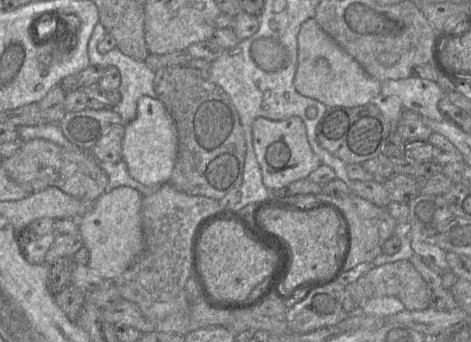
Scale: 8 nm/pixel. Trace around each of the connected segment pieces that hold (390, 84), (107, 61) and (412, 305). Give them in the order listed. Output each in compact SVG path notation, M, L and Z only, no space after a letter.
M410 75L398 80L381 82L381 94L400 98L404 110L419 113L422 117L443 121L438 104L444 97L443 90L437 82Z
M98 22L88 43L89 65L114 66L119 70L121 84L118 92L121 100L111 108L121 116L124 123L128 123L136 118L137 104L141 96L158 98L154 90L155 72L145 62L123 54L117 47L101 54L97 46L106 34L104 26Z
M398 260L371 268L355 282L345 286L343 309L353 314L361 309L363 303L372 298L391 296L399 299L405 310L424 310L430 305L431 291L409 260Z

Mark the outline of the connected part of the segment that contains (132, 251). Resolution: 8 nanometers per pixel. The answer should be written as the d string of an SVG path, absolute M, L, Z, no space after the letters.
M119 186L103 193L78 219L83 245L90 252L88 266L106 280L114 280L121 275L143 251L142 199L143 195L136 189Z

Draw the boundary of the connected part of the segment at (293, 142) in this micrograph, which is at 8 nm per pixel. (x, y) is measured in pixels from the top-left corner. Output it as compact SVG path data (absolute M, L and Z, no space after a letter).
M292 116L285 120L255 119L252 125L252 144L262 172L262 181L272 191L280 190L290 183L307 178L322 163L312 151L303 120Z

